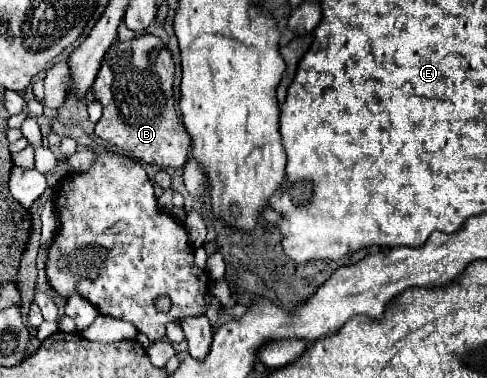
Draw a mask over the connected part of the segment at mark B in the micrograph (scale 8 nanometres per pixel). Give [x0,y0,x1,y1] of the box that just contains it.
[91,33,191,167]

